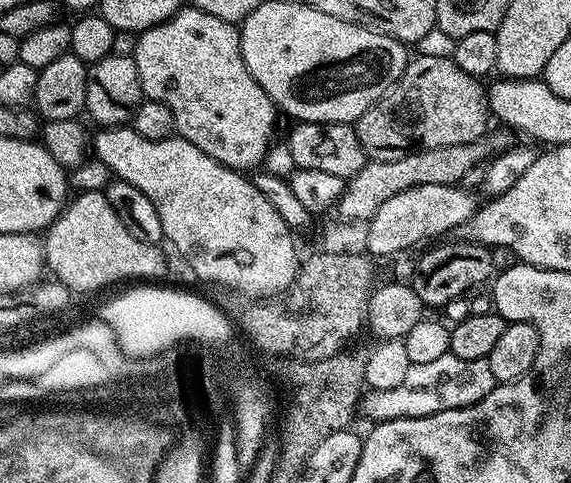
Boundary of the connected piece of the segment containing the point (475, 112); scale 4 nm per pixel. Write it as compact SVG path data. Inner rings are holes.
M422 54L411 57L398 83L384 95L381 102L358 118L356 129L360 136L360 148L364 148L369 161L383 162L400 160L400 156L409 154L411 150L444 148L448 144L472 144L476 139L486 137L486 125L492 122L492 115L488 90L482 85L479 79L468 76L464 68L457 66L453 57Z

